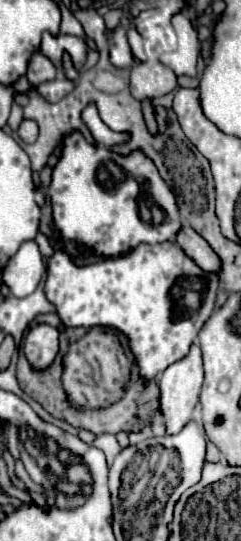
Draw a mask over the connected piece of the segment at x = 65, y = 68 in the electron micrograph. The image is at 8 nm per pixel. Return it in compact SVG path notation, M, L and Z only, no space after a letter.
M65 53L63 55L63 65L61 65L61 71L63 71L63 75L67 77L67 79L71 79L71 81L77 81L79 79L79 71L75 69L75 65L73 65L73 61L71 61L71 57Z

